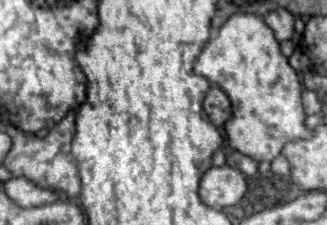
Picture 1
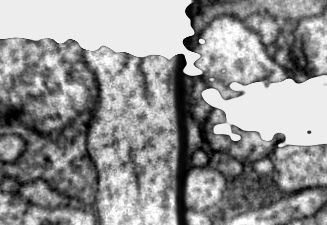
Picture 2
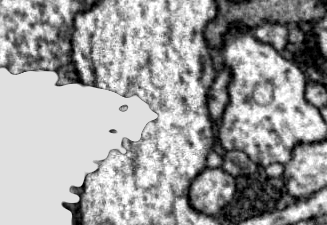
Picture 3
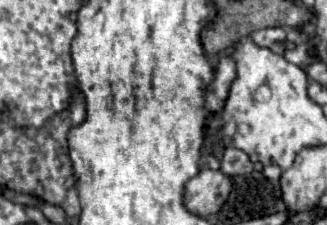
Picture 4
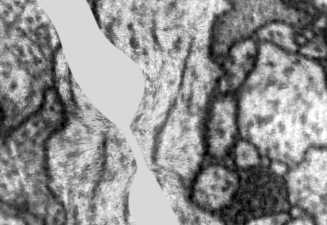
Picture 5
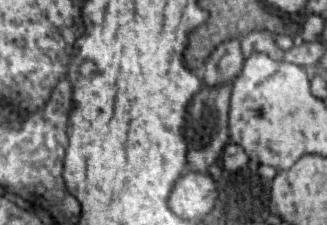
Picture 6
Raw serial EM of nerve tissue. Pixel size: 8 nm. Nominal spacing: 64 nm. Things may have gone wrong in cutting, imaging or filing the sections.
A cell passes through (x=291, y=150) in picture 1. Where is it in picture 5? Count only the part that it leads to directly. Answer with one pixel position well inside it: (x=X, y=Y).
(x=319, y=185)

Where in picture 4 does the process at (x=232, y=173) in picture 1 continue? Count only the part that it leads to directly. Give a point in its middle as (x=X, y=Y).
(x=205, y=195)

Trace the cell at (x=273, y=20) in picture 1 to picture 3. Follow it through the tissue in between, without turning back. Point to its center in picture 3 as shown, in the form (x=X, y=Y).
(x=270, y=32)

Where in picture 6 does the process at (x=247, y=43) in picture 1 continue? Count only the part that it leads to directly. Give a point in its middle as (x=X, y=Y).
(x=273, y=115)

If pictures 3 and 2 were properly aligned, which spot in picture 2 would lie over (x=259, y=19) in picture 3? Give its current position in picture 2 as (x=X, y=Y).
(x=245, y=18)

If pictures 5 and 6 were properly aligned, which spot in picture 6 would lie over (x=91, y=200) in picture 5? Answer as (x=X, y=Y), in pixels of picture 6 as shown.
(x=107, y=193)

